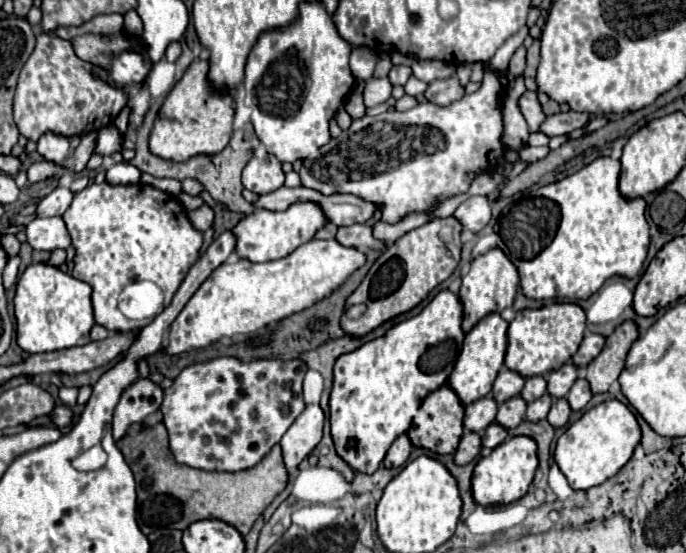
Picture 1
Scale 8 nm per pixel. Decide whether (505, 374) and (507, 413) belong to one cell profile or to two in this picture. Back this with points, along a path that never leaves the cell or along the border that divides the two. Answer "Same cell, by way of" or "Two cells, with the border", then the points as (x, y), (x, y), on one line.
Two cells, with the border (498, 404), (502, 404), (504, 403), (504, 401), (509, 401), (510, 399), (512, 399), (512, 397), (517, 397), (518, 395), (520, 395)

